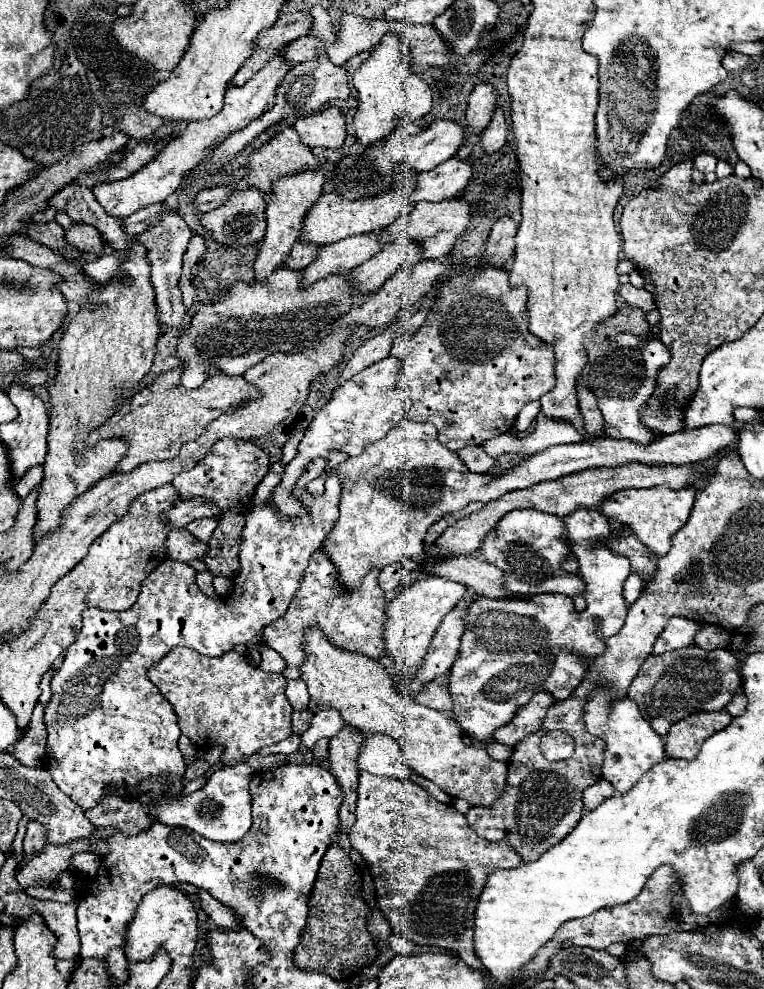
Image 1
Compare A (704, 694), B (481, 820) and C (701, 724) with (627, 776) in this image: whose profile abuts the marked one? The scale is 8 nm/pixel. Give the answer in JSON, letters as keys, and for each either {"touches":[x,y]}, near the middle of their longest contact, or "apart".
{"A":{"touches":[644,717]},"B":{"touches":[592,734]},"C":{"touches":[664,747]}}

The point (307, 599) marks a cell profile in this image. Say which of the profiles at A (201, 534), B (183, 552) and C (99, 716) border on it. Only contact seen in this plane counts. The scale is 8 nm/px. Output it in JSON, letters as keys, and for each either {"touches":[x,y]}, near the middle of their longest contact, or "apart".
{"A":"apart","B":"apart","C":{"touches":[292,596]}}

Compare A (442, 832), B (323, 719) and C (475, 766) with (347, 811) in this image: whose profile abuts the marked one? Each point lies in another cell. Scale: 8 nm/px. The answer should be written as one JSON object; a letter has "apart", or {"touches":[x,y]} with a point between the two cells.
{"A":{"touches":[355,802]},"B":{"touches":[338,732]},"C":{"touches":[355,727]}}

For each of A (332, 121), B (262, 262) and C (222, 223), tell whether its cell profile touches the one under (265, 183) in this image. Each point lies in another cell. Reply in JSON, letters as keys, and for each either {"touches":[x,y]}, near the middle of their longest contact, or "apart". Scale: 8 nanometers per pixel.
{"A":{"touches":[299,137]},"B":{"touches":[297,171]},"C":{"touches":[253,187]}}

